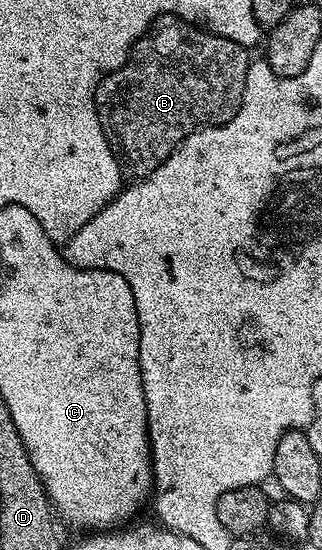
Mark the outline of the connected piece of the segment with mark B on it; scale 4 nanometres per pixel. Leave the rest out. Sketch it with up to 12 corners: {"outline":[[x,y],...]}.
{"outline":[[159,18],[96,109],[111,152],[151,175],[236,117],[251,52]]}

